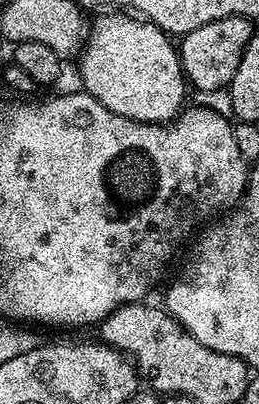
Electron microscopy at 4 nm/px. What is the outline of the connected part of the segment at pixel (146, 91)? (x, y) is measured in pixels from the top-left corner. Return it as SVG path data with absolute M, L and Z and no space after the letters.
M102 16L91 28L89 25L80 52L81 87L108 110L129 120L145 124L169 122L187 103L188 81L182 71L179 49L167 33L149 20L130 16Z

